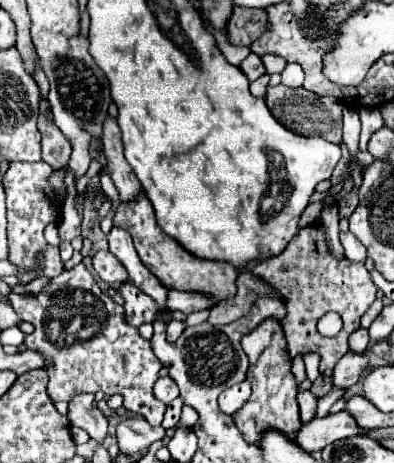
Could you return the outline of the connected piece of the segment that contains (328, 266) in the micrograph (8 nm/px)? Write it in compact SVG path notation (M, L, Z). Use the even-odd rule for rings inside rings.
M312 223L310 227L298 231L298 235L288 243L282 255L258 263L252 273L268 281L280 293L280 299L286 301L288 315L282 319L282 327L288 341L290 357L316 351L322 357L320 373L332 375L334 365L348 351L348 335L360 327L360 317L376 299L378 287L374 285L364 263L354 263L350 259L334 259L326 249L320 223ZM328 311L336 311L344 321L342 331L332 339L316 331L318 319Z

